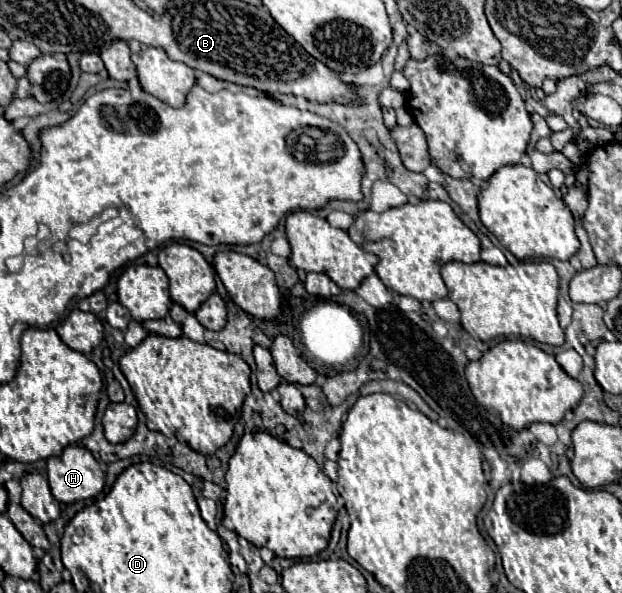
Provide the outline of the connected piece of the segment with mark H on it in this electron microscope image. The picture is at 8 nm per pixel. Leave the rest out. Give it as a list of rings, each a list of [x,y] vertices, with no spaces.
[[[68,445],[60,457],[47,459],[52,495],[62,503],[74,503],[98,495],[104,487],[104,471],[82,445]]]

